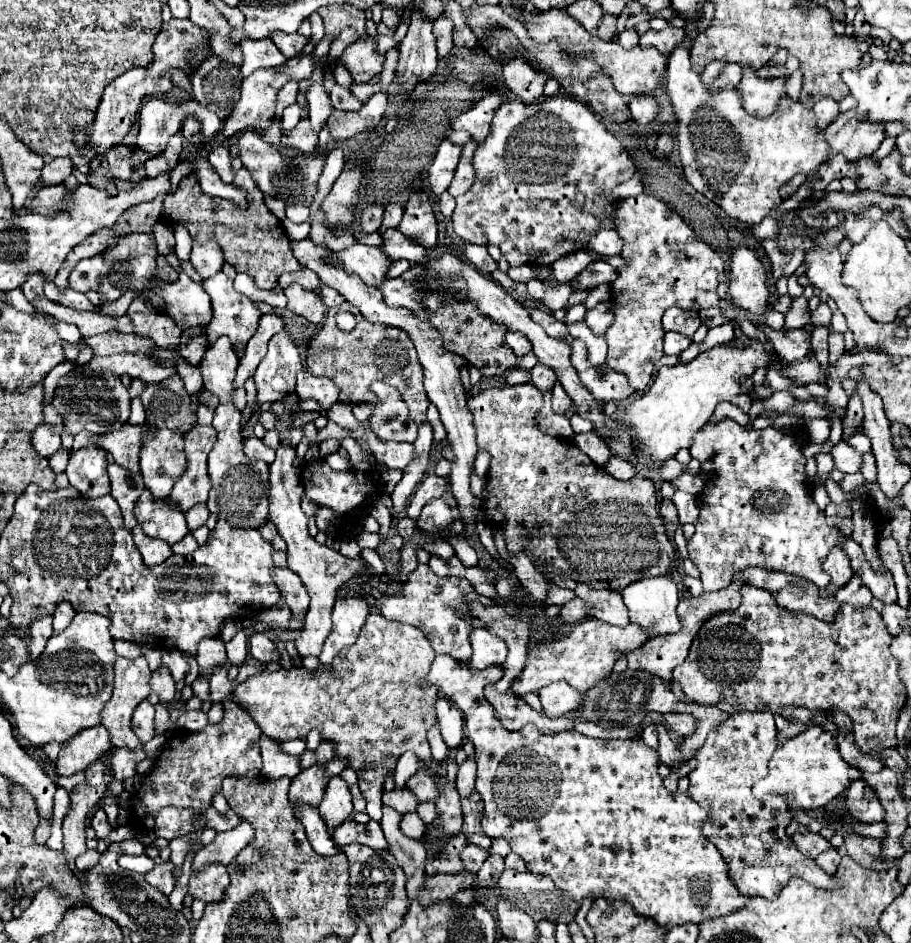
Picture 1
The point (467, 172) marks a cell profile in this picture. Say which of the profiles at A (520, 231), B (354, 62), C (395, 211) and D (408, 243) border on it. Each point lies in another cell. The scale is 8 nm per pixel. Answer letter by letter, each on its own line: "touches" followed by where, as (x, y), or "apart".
A: touches (474, 171)
B: apart
C: apart
D: apart

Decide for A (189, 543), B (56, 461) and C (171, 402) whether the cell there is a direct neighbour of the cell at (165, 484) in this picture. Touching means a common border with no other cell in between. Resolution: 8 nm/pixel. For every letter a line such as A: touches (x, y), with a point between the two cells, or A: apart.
A: apart
B: apart
C: touches (171, 430)

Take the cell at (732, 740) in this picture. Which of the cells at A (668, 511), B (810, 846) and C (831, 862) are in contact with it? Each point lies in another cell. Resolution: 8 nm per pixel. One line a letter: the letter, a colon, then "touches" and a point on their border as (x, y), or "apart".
A: apart
B: touches (800, 850)
C: touches (822, 868)

